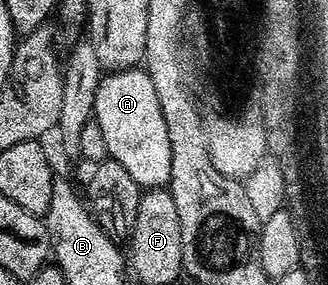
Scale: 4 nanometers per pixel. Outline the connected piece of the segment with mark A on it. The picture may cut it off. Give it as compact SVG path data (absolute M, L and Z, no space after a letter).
M146 68L108 72L99 82L93 119L105 135L110 160L121 163L139 186L163 187L170 182L173 151L169 127L161 111L157 87L153 87Z

